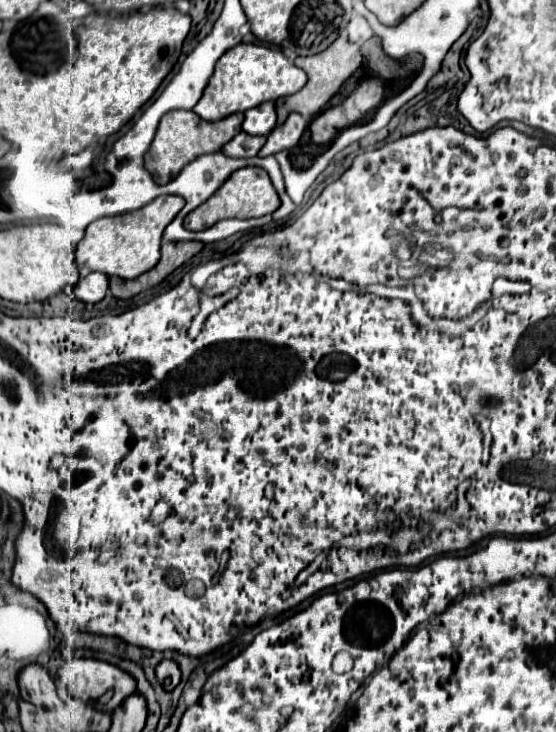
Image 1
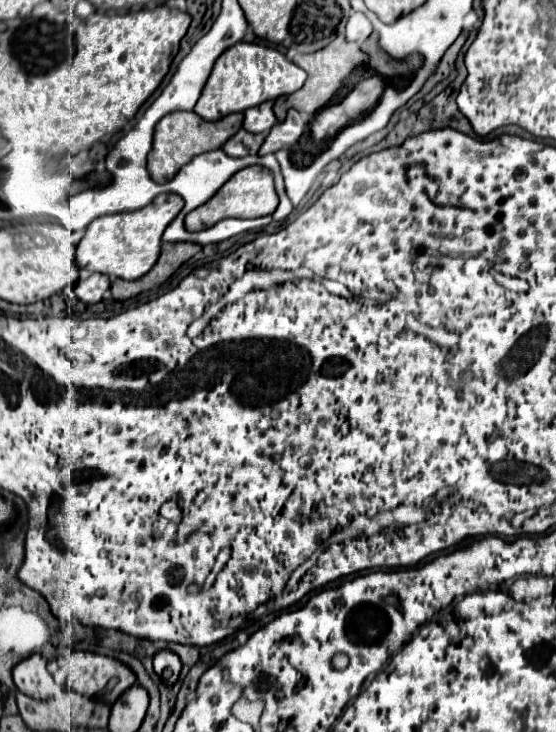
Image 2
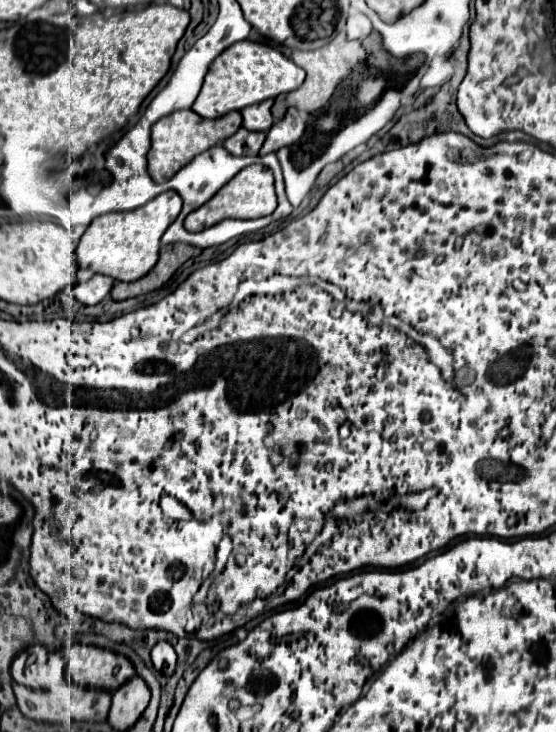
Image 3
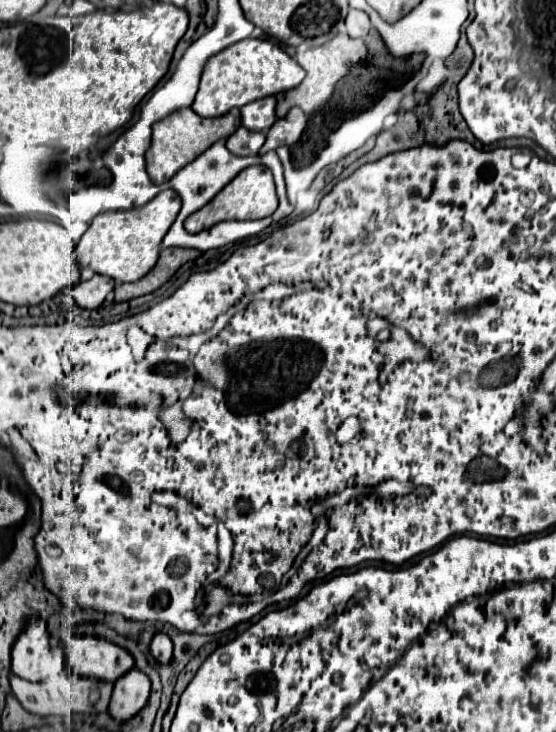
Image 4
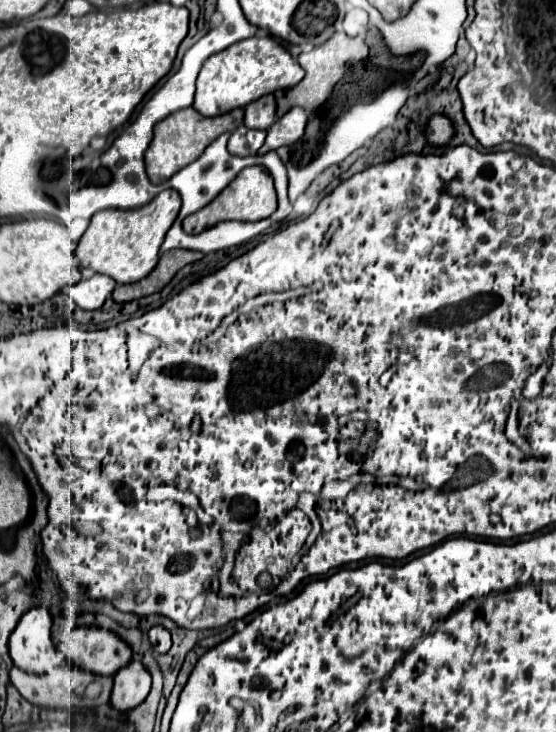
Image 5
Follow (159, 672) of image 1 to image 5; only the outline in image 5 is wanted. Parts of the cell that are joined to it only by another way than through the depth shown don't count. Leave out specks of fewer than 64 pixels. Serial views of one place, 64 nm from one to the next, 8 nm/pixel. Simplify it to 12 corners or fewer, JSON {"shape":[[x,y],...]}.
{"shape":[[164,626],[148,630],[156,652],[170,650],[170,632]]}

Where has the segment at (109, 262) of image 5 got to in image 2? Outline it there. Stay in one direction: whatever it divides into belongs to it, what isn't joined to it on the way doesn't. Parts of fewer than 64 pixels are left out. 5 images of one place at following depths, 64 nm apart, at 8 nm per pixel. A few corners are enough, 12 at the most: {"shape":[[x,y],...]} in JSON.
{"shape":[[160,194],[136,212],[96,218],[80,268],[138,280],[184,200]]}

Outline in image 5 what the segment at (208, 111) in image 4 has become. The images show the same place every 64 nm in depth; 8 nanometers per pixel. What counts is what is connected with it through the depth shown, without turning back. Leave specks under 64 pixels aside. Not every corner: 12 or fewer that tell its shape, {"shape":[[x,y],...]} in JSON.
{"shape":[[272,36],[210,56],[194,108],[218,116],[304,78]]}

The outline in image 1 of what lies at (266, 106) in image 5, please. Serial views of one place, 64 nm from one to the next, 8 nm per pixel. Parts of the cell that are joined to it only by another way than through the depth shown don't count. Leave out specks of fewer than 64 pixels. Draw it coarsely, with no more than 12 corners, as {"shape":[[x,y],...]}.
{"shape":[[274,102],[246,112],[244,132],[270,134],[276,126]]}

